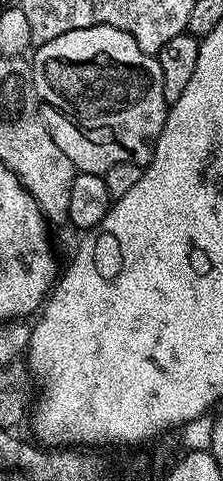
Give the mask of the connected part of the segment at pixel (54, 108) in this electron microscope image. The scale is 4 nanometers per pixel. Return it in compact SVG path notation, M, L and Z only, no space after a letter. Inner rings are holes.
M106 25L83 27L79 31L67 31L67 35L59 35L59 39L51 39L51 43L36 46L35 52L37 54L31 57L33 92L38 102L40 102L39 112L41 119L44 128L48 129L50 135L55 139L59 151L63 151L63 155L67 155L67 159L71 159L74 170L104 175L108 169L115 167L119 163L132 161L133 164L142 167L148 165L153 157L155 143L163 131L163 123L167 112L165 96L163 95L163 71L159 71L156 56L143 51L143 47L139 47L139 43L135 43L135 39L131 35L127 35L127 31L119 31L119 27L107 27Z

